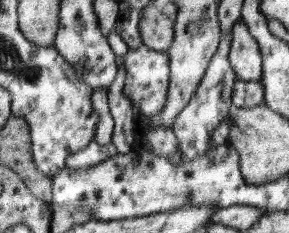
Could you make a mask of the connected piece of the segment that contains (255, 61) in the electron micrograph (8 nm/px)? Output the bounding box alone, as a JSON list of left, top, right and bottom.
[231,21,262,82]

